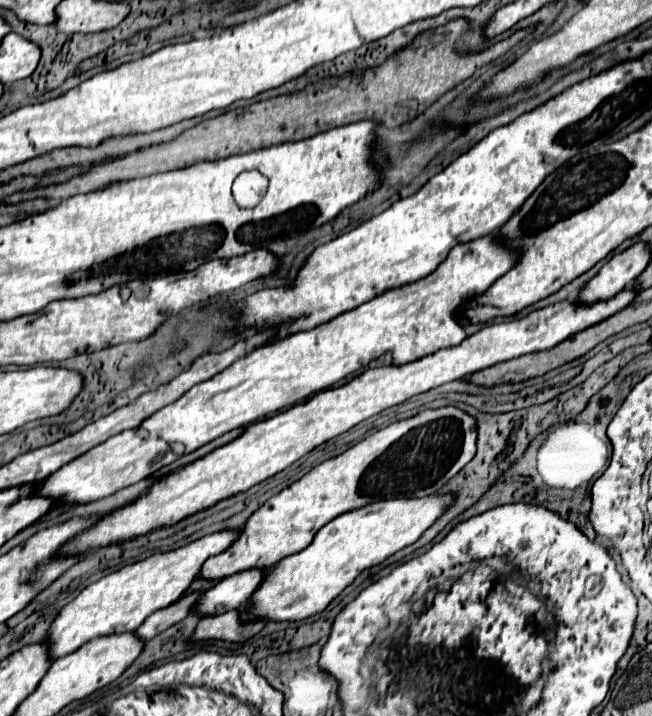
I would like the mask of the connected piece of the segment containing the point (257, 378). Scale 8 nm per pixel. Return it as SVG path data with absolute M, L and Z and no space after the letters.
M494 236L458 244L430 276L390 288L312 330L252 350L220 374L192 386L180 400L158 410L138 428L124 430L68 462L40 482L34 494L52 498L56 506L92 504L130 484L150 478L156 470L234 428L244 428L268 414L294 406L310 394L328 390L384 352L392 352L392 364L402 366L442 348L458 346L468 334L454 318L456 308L488 290L516 264L516 260L518 254L506 250Z

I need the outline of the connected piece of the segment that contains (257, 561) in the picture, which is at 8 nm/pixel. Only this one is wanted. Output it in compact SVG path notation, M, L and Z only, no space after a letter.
M446 406L394 422L344 454L324 460L280 494L268 498L240 528L238 538L224 552L208 558L200 570L204 580L258 568L268 570L282 558L304 550L314 534L336 516L392 498L424 498L444 488L476 454L476 420L466 412Z

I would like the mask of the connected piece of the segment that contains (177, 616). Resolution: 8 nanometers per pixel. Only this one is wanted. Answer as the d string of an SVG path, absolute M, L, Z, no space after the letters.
M190 594L190 596L186 596L186 598L176 600L174 604L166 606L166 608L162 608L162 610L154 612L152 616L148 616L148 618L142 622L142 626L140 626L134 634L136 634L142 642L152 640L156 634L164 632L166 628L170 628L170 626L176 624L178 620L184 620L184 618L190 614L190 608L196 604L196 598L198 598L198 596L200 596L200 594Z

